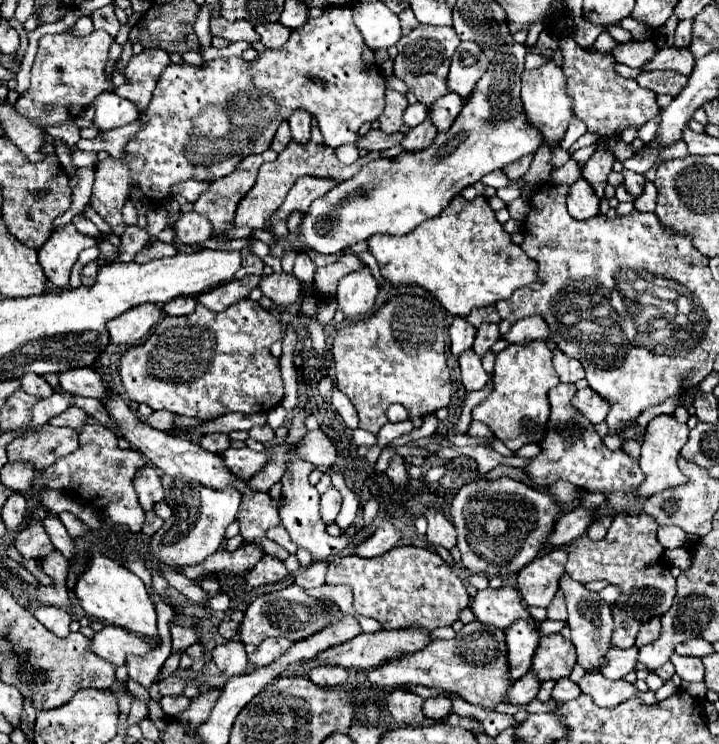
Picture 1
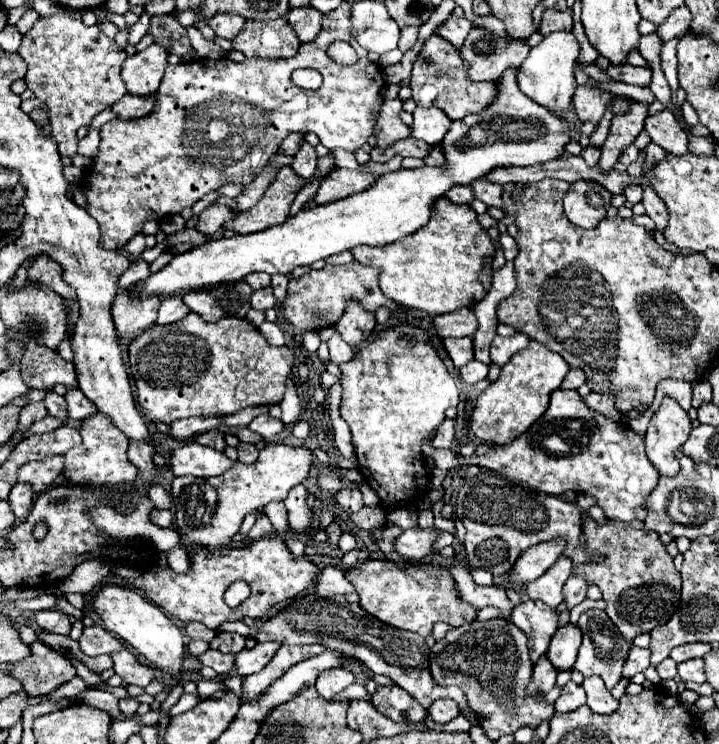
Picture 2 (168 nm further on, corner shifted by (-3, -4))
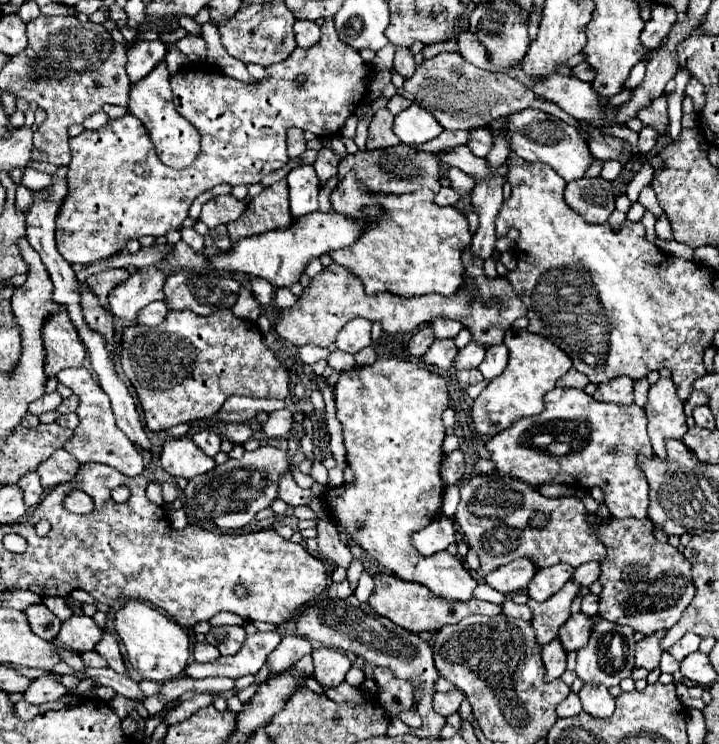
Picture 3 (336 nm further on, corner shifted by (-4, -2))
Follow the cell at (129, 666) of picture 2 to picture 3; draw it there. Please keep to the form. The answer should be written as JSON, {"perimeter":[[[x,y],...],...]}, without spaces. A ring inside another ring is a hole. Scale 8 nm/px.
{"perimeter":[[[104,632],[100,642],[94,646],[94,652],[98,652],[102,658],[108,660],[108,666],[116,672],[126,672],[126,666],[124,666],[124,660],[122,660],[122,654],[120,654],[120,646],[116,642],[116,638],[110,634],[110,632]]]}

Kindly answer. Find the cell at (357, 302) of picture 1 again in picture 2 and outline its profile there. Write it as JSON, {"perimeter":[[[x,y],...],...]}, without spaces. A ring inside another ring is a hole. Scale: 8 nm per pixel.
{"perimeter":[[[349,300],[345,314],[339,318],[335,328],[349,346],[357,346],[371,336],[375,324],[375,312],[365,310],[357,300]]]}

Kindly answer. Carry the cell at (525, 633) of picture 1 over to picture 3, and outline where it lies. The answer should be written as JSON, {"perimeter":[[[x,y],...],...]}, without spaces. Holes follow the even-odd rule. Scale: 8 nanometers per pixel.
{"perimeter":[[[570,578],[566,586],[554,596],[550,596],[546,602],[528,600],[528,606],[534,612],[532,628],[536,632],[540,646],[548,644],[558,636],[560,626],[570,618],[570,604],[578,594],[580,594],[580,586]]]}

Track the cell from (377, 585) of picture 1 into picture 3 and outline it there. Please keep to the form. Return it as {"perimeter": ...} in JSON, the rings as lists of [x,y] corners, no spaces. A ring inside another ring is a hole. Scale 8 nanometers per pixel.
{"perimeter":[[[380,574],[374,578],[374,592],[368,600],[368,604],[382,616],[390,618],[392,622],[396,622],[398,626],[410,630],[410,632],[426,632],[426,630],[440,630],[448,624],[458,624],[462,618],[472,616],[472,614],[486,614],[486,616],[494,616],[502,612],[502,606],[496,606],[492,602],[484,602],[484,600],[468,600],[468,602],[458,602],[458,600],[446,600],[446,598],[438,598],[434,594],[430,594],[430,590],[426,590],[424,586],[418,586],[416,582],[406,584],[400,578],[394,576],[386,576]]]}

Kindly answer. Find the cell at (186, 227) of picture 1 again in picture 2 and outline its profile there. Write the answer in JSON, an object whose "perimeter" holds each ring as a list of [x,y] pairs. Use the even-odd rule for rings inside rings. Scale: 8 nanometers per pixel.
{"perimeter":[[[211,204],[207,210],[203,210],[199,214],[199,222],[195,226],[195,230],[203,232],[205,236],[213,236],[217,230],[223,228],[223,224],[227,220],[231,220],[235,214],[231,212],[231,208],[221,206],[221,204]]]}

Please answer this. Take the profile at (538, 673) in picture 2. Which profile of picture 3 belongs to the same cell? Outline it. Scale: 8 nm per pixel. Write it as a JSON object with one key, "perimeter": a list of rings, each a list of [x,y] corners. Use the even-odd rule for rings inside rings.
{"perimeter":[[[558,638],[542,646],[542,660],[546,666],[546,680],[556,680],[564,674],[566,670],[566,650]]]}

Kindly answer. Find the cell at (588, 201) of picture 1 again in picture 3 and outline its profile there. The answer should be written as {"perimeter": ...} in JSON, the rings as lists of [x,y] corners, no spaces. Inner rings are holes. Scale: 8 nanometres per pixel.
{"perimeter":[[[580,178],[566,184],[566,204],[590,224],[604,224],[614,210],[612,182],[604,178]]]}

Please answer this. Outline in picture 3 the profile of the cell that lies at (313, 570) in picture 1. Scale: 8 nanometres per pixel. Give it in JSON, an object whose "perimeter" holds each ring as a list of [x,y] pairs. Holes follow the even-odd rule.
{"perimeter":[[[344,580],[344,582],[340,582],[340,584],[330,584],[328,586],[328,596],[330,598],[348,598],[352,594],[352,590],[350,590],[350,584],[348,584],[348,580]]]}

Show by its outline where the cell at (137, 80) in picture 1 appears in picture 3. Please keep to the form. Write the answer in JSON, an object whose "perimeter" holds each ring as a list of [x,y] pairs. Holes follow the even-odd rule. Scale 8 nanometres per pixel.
{"perimeter":[[[140,40],[128,48],[128,76],[132,82],[142,80],[160,60],[164,60],[166,46],[162,40]]]}

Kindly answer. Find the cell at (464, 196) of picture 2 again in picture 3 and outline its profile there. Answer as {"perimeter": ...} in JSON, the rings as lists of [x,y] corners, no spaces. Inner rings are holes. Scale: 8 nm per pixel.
{"perimeter":[[[442,188],[438,194],[436,194],[436,204],[438,206],[454,206],[458,202],[458,194],[452,190],[452,188]]]}

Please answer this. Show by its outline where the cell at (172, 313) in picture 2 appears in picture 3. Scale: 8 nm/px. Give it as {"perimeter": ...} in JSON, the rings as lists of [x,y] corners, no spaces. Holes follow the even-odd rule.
{"perimeter":[[[150,302],[150,306],[146,306],[144,310],[138,312],[136,322],[138,324],[146,324],[146,326],[158,326],[168,314],[168,306],[162,302]]]}

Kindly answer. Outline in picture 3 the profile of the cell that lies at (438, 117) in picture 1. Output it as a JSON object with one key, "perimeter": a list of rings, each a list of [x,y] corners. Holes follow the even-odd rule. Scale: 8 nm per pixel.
{"perimeter":[[[412,102],[394,118],[394,134],[404,144],[424,144],[442,132],[436,118]]]}

